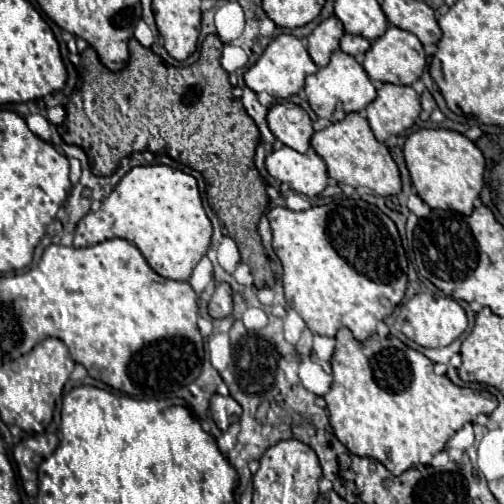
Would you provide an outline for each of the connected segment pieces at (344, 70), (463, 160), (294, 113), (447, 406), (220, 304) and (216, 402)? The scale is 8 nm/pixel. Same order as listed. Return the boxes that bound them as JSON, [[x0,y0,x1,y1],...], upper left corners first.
[[304,49,376,121],[404,129,484,215],[268,103,314,153],[324,327,498,475],[208,283,232,319],[210,395,242,431]]

